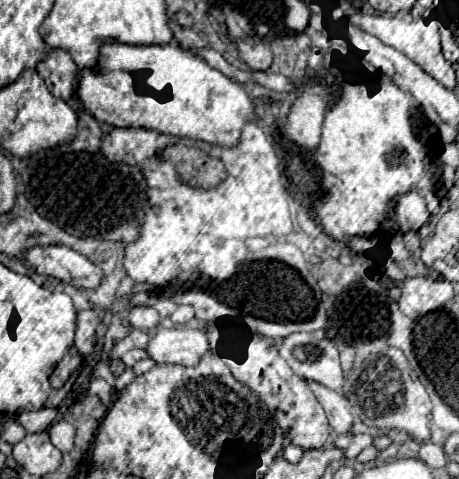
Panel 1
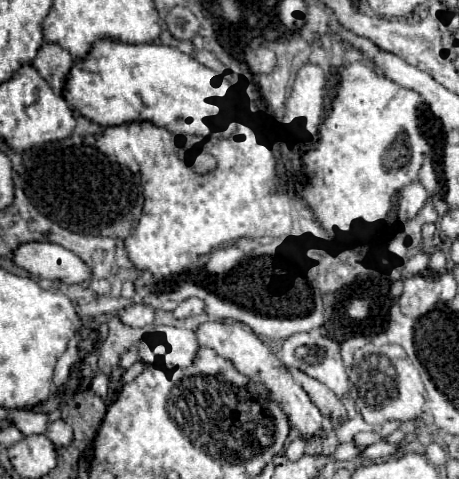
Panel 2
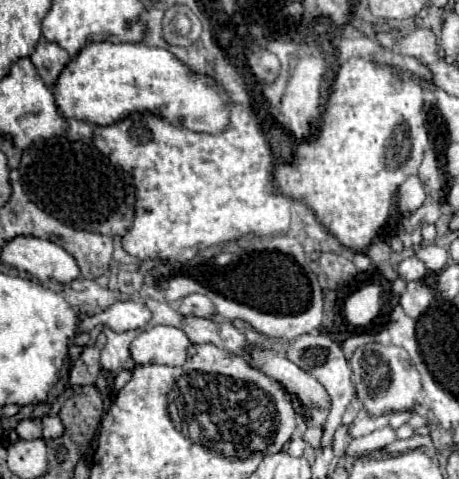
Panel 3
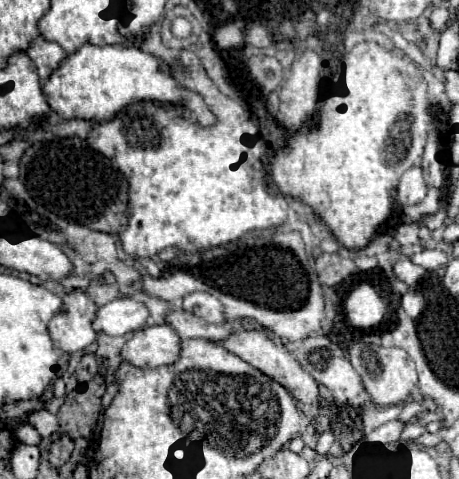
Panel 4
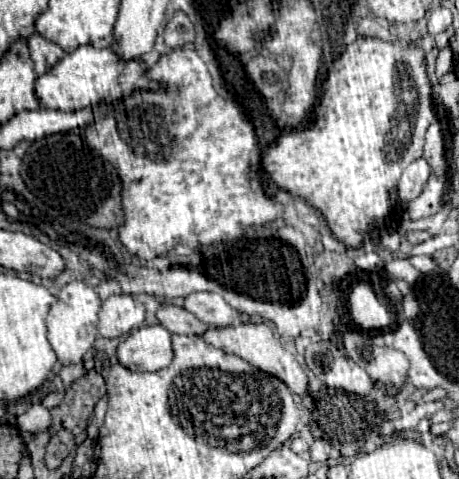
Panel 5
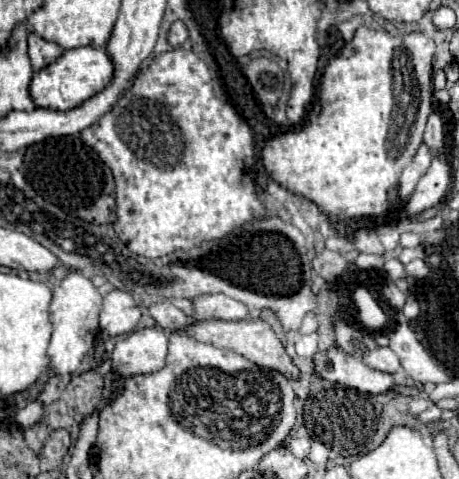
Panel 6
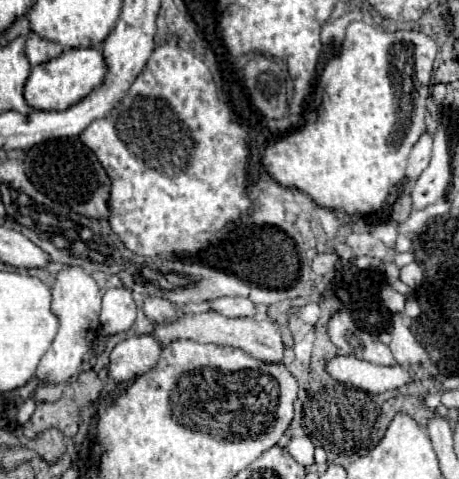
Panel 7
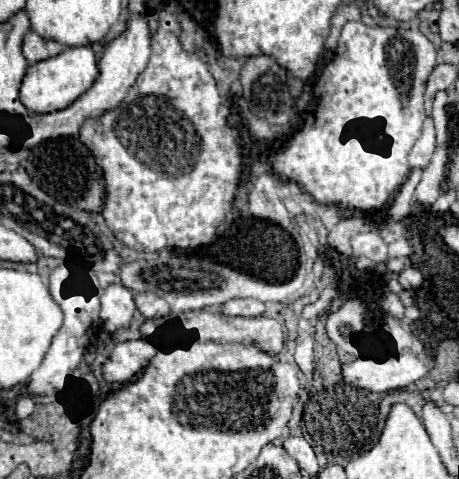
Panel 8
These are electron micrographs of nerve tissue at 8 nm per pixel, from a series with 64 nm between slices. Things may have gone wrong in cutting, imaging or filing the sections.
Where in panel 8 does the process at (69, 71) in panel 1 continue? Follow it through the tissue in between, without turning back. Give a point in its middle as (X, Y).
(36, 49)

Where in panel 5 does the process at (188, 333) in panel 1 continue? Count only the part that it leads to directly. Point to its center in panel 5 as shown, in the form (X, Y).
(149, 350)

